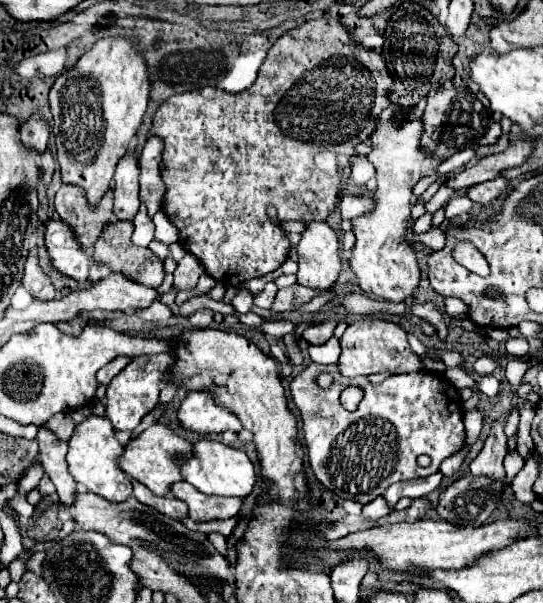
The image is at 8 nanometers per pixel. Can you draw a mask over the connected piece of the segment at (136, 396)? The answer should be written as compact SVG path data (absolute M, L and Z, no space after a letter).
M139 356L133 358L107 386L107 418L115 430L133 430L145 414L149 414L159 400L159 384L165 380L167 368L173 366L173 356Z

